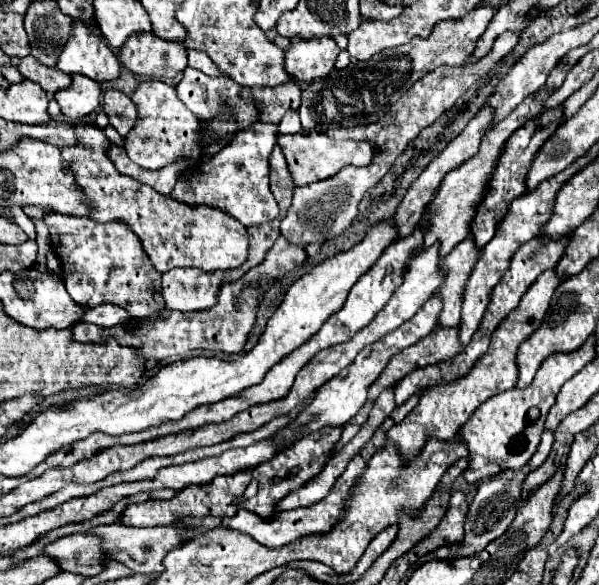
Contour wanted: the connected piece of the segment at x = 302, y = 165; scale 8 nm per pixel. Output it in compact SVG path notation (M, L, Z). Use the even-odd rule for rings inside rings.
M299 133L299 135L283 135L281 137L283 143L279 143L283 147L287 165L289 165L289 173L293 183L299 185L307 185L313 181L323 181L331 175L335 175L341 167L345 165L355 165L355 167L365 167L371 163L373 155L375 155L375 147L371 143L363 143L363 141L331 141L331 139L323 139L321 135L313 135L313 133Z

